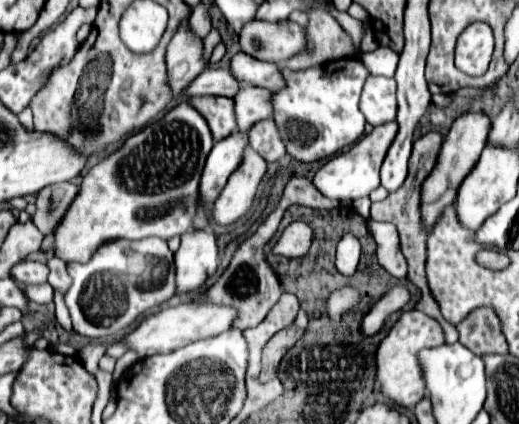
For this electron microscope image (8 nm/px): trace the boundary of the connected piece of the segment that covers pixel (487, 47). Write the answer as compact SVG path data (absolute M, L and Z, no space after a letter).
M474 23L470 35L460 35L456 45L456 67L468 75L482 75L494 51L494 35L488 23Z

